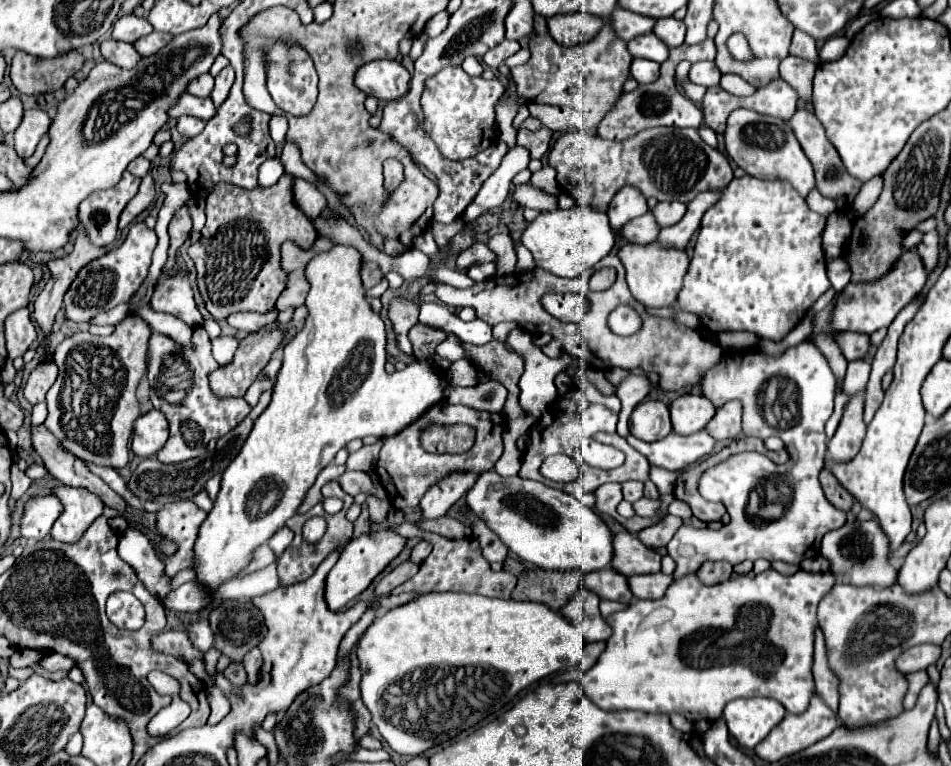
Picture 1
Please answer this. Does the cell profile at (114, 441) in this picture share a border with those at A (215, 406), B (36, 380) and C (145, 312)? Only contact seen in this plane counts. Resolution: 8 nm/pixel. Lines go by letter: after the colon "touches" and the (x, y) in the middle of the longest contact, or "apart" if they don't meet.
A: touches (147, 353)
B: touches (55, 380)
C: touches (143, 319)

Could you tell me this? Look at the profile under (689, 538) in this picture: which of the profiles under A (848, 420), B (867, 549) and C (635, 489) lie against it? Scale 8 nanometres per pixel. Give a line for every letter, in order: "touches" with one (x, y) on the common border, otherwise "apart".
A: touches (826, 447)
B: touches (831, 530)
C: apart

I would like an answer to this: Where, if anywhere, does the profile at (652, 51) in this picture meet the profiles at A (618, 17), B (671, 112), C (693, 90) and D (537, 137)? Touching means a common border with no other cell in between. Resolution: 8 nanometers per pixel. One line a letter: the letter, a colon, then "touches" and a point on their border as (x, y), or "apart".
A: touches (638, 35)
B: touches (667, 58)
C: apart
D: apart

